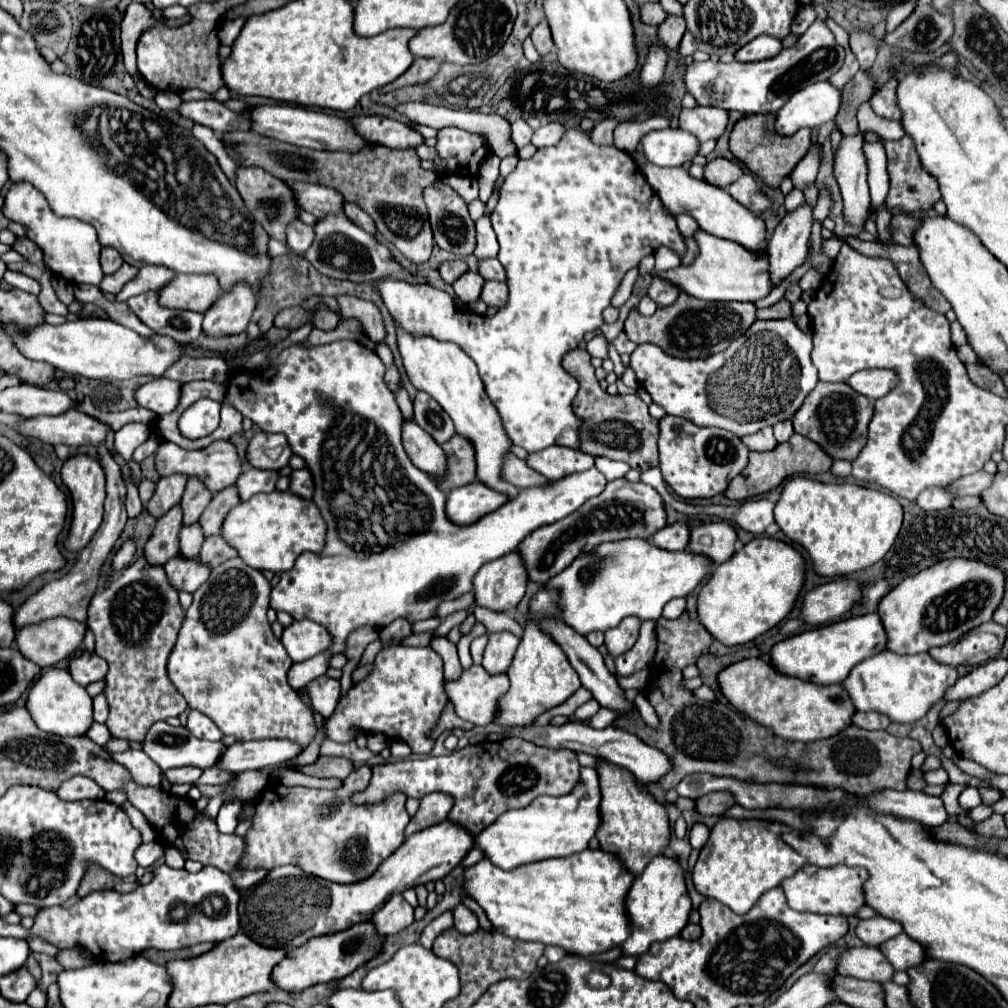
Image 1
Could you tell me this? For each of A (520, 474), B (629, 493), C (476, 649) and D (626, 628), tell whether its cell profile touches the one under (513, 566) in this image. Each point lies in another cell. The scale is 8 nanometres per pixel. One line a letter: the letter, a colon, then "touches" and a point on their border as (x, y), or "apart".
A: apart
B: touches (523, 563)
C: apart
D: apart

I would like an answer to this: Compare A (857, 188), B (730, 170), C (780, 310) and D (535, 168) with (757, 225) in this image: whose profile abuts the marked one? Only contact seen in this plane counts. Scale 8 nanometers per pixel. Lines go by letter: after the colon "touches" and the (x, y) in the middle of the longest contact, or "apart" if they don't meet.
A: apart
B: touches (714, 185)
C: apart
D: touches (654, 192)

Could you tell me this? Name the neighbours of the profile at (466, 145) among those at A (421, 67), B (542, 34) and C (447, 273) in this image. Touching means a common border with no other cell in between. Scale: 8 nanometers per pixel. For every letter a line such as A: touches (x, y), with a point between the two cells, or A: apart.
A: apart
B: apart
C: apart

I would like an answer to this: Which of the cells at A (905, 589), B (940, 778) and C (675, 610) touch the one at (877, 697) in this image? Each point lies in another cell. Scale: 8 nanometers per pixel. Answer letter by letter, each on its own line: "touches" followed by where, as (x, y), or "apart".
A: touches (905, 654)
B: apart
C: apart

